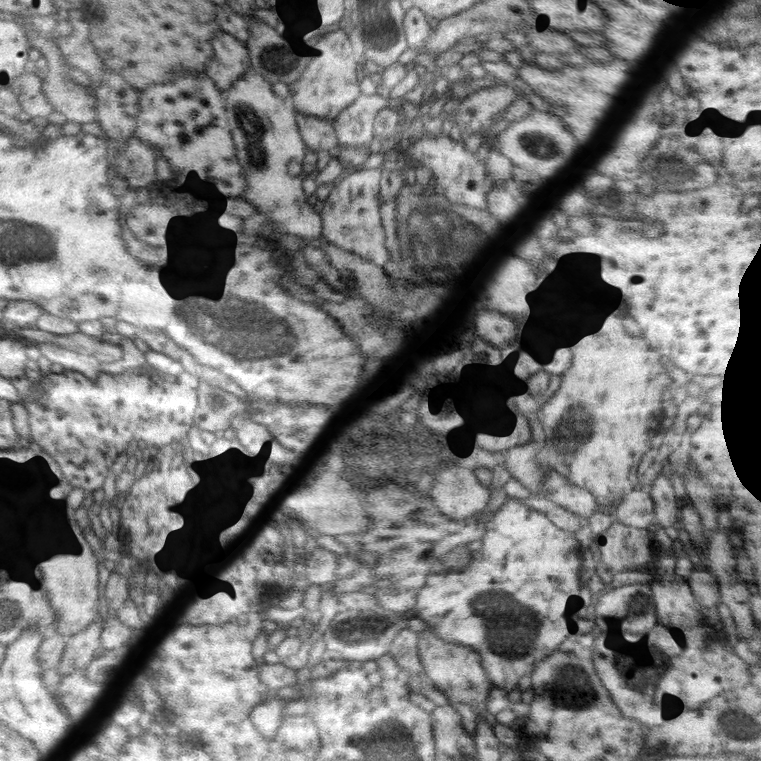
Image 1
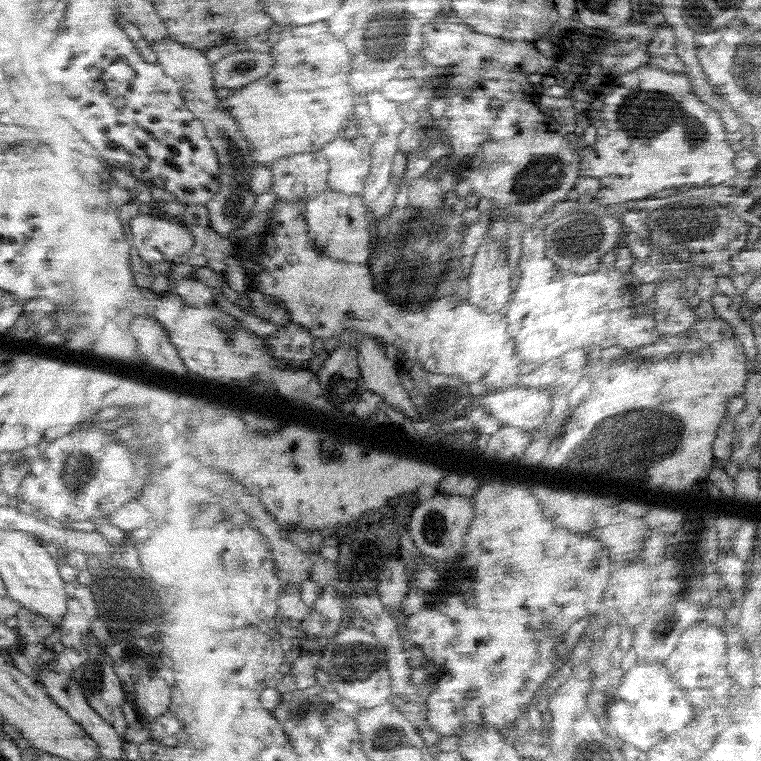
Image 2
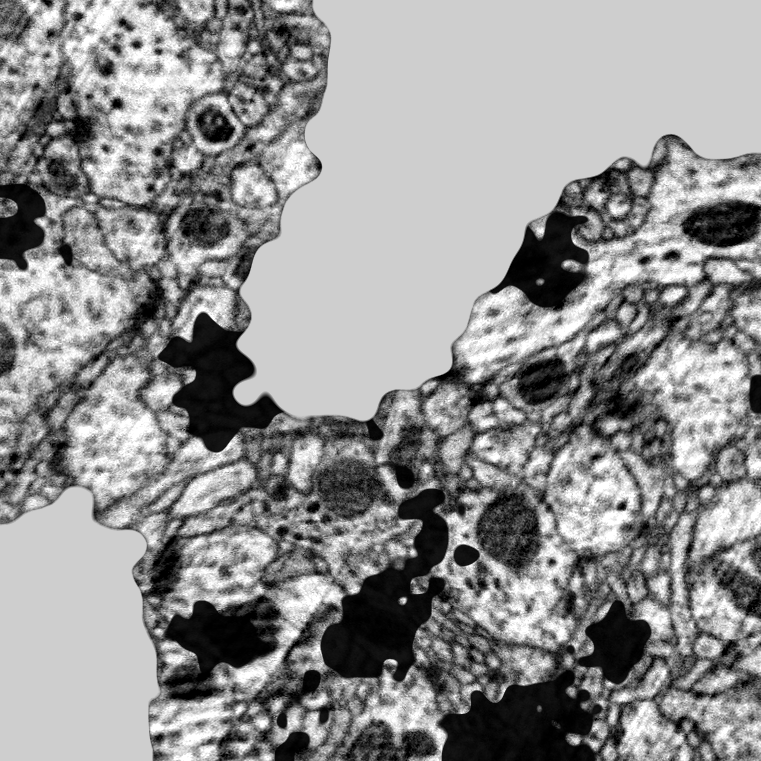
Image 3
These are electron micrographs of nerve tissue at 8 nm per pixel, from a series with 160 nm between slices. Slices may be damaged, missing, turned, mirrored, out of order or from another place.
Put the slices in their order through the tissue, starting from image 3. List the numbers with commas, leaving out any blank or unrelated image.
3, 1, 2

